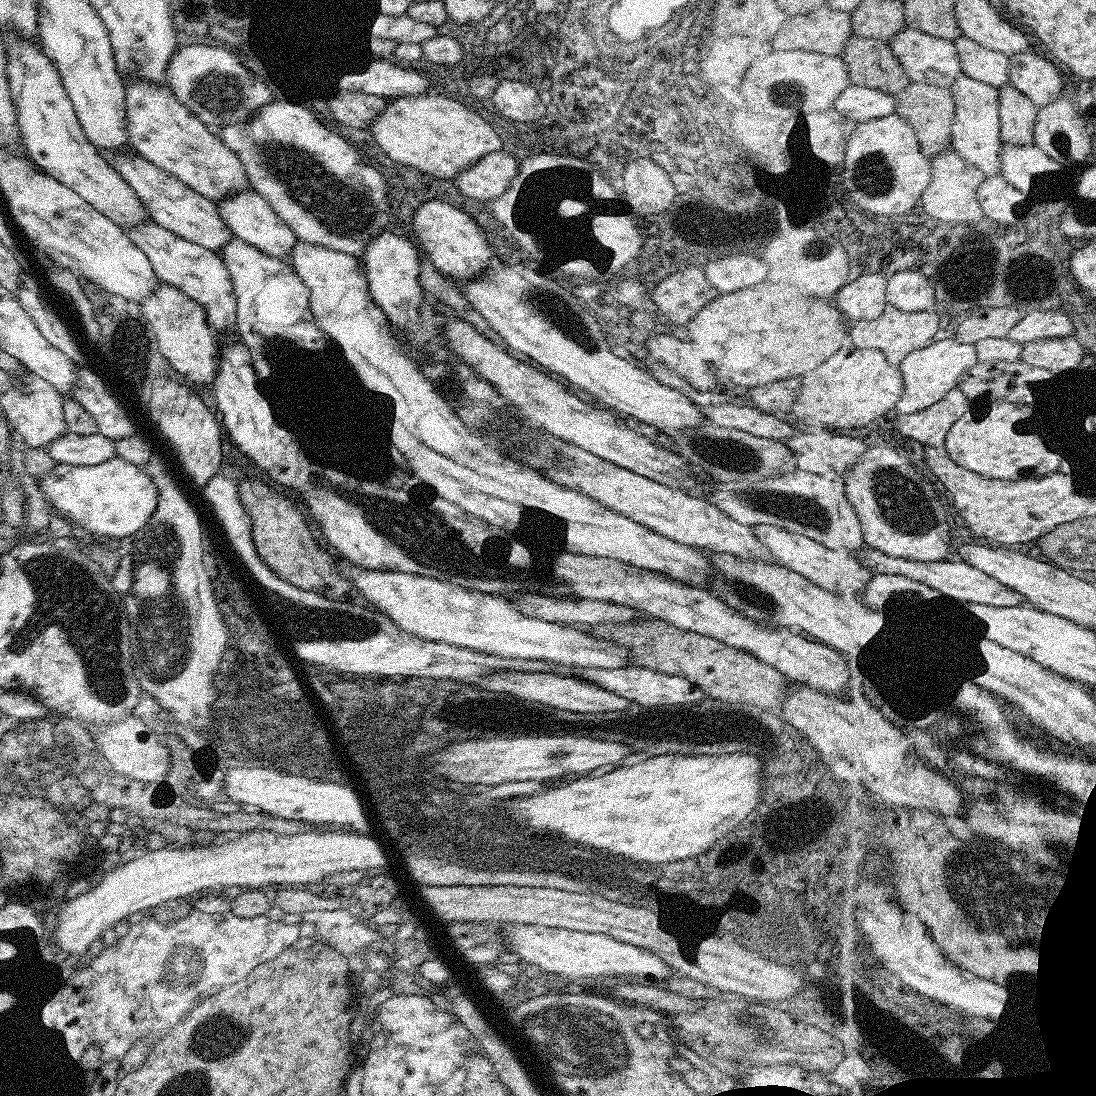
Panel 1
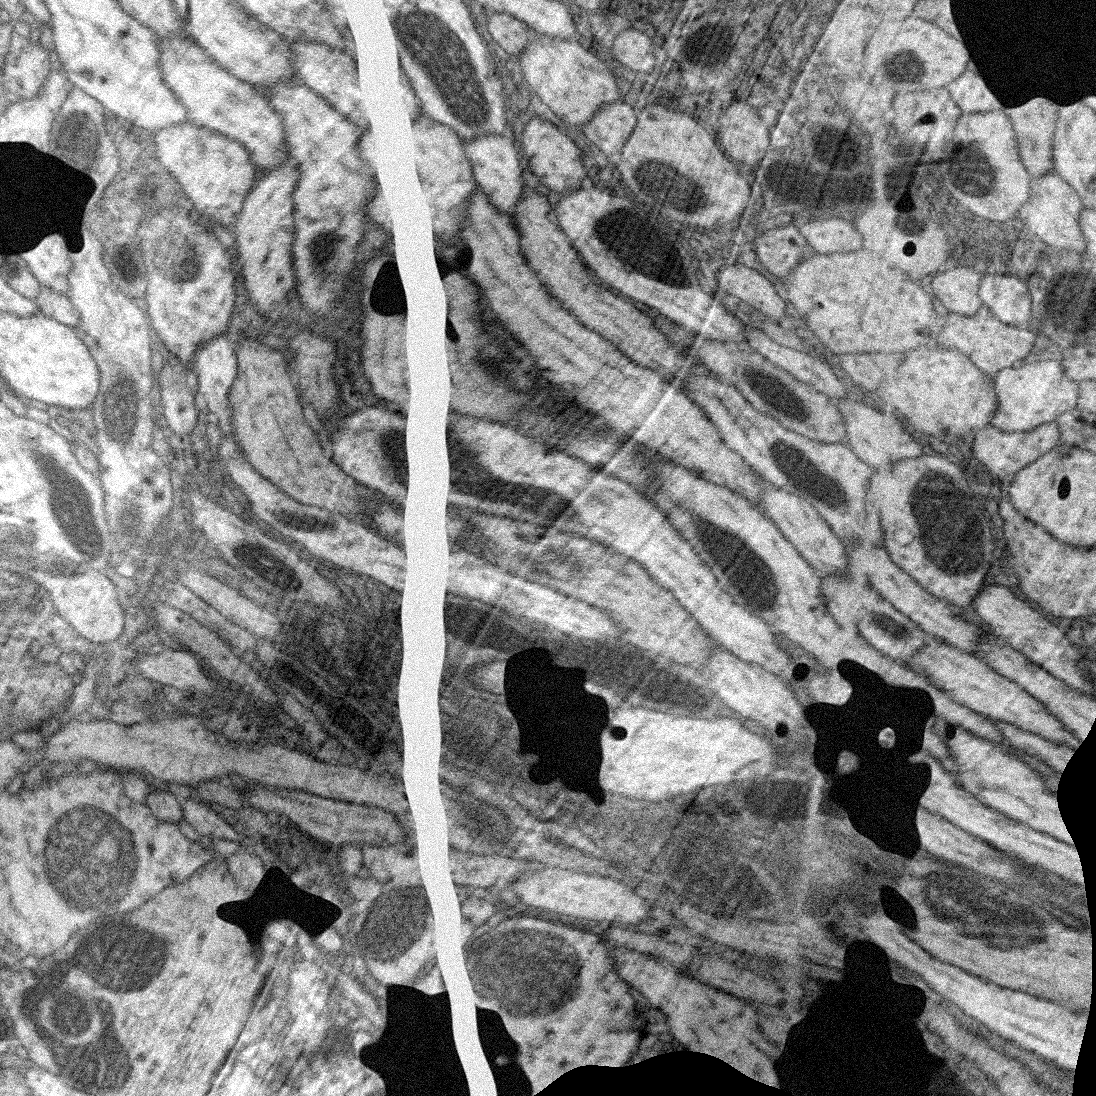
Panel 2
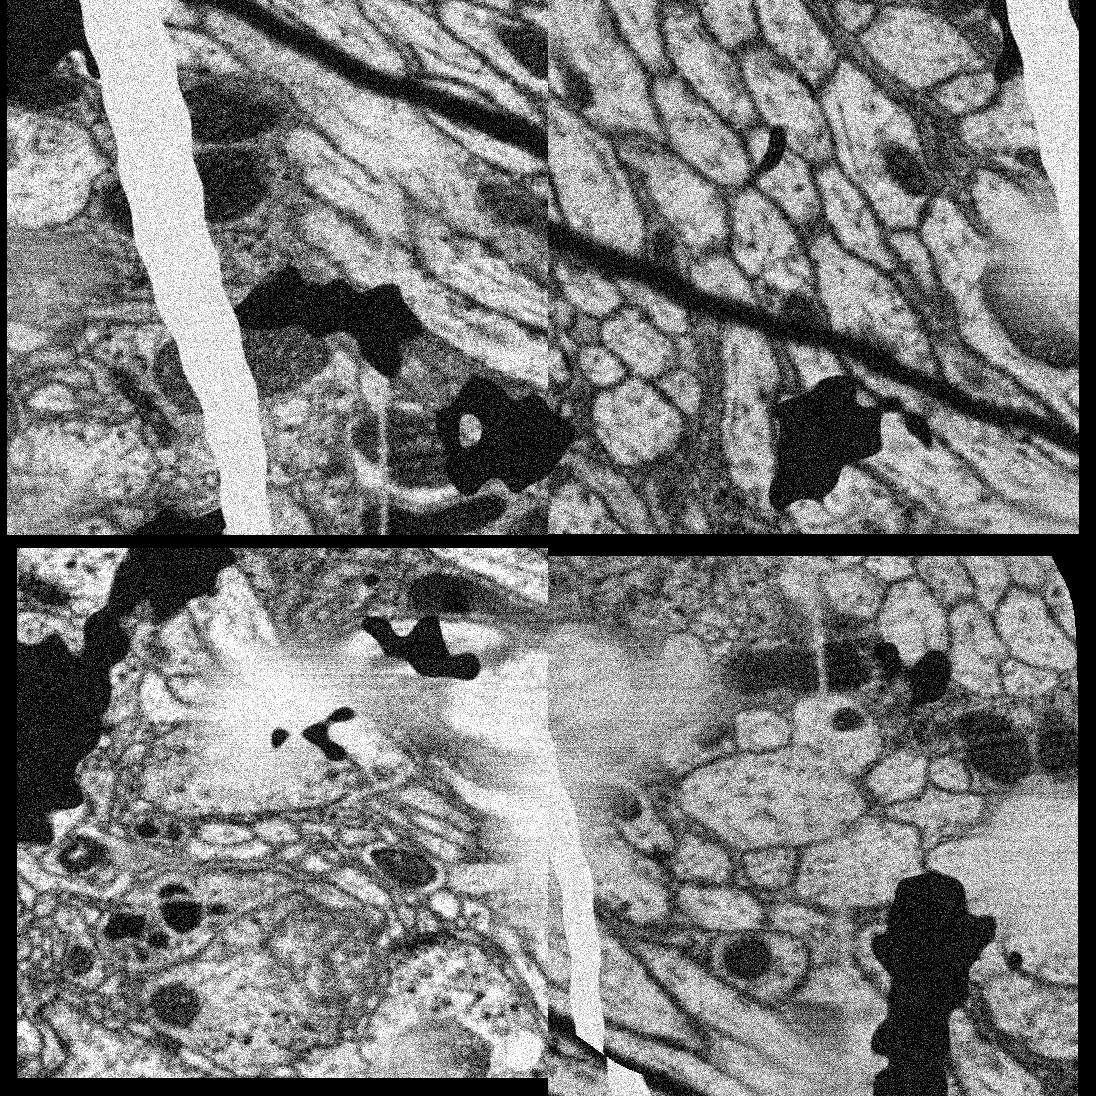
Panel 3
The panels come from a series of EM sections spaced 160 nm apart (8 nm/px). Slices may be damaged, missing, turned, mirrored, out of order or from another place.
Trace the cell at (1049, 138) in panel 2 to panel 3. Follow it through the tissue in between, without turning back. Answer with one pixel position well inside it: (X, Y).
(943, 568)

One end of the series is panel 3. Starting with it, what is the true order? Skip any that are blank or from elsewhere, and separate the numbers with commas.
3, 1, 2

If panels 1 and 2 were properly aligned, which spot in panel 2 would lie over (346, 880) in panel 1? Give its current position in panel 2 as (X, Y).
(259, 809)

